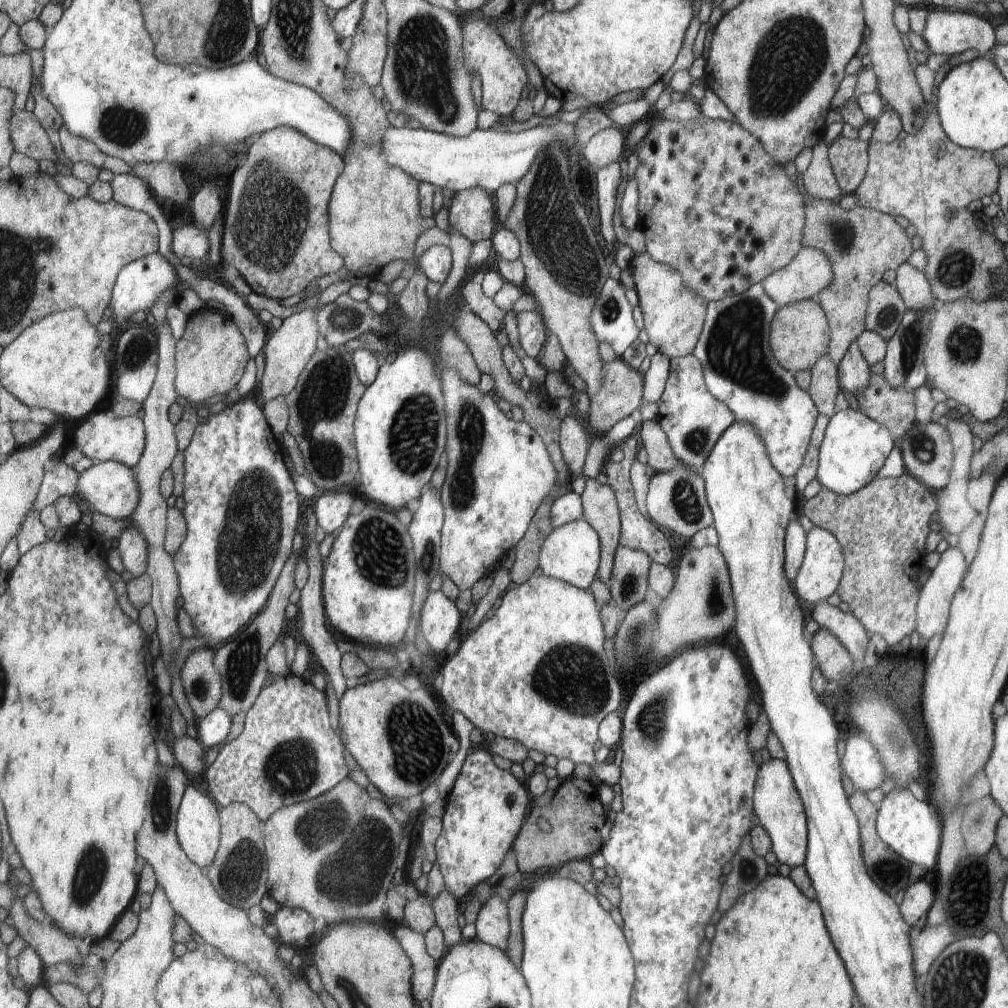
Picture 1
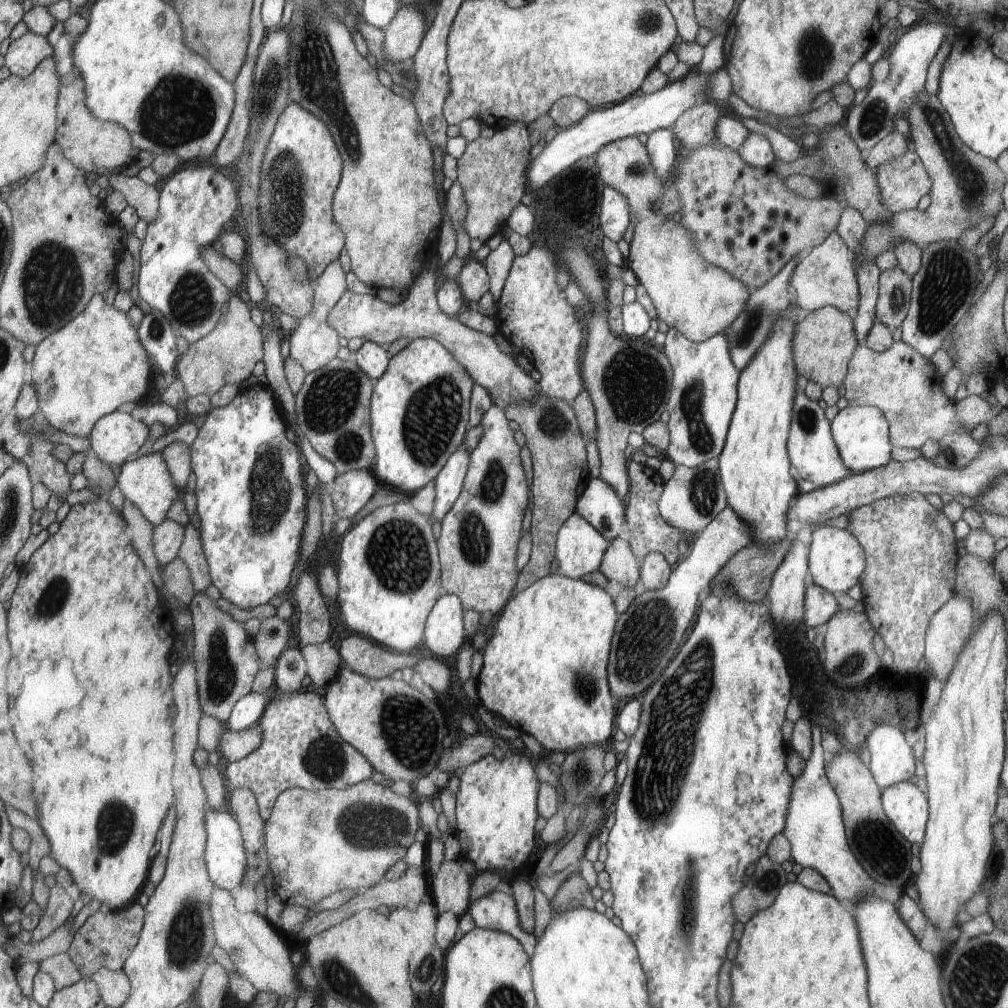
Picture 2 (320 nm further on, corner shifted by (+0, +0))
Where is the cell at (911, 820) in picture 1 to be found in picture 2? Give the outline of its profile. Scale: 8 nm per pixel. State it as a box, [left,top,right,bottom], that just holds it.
[881,782,928,844]

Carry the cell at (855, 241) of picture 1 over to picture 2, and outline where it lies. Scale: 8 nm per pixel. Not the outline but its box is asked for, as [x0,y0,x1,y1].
[850,90,1004,270]

